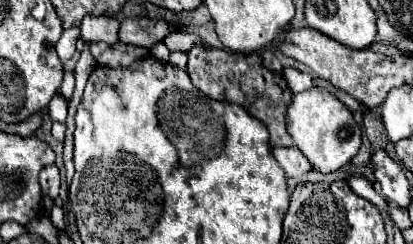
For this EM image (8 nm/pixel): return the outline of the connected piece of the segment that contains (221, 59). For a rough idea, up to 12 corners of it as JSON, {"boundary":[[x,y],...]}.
{"boundary":[[194,45],[186,71],[202,93],[242,105],[292,147],[292,91],[258,53]]}

